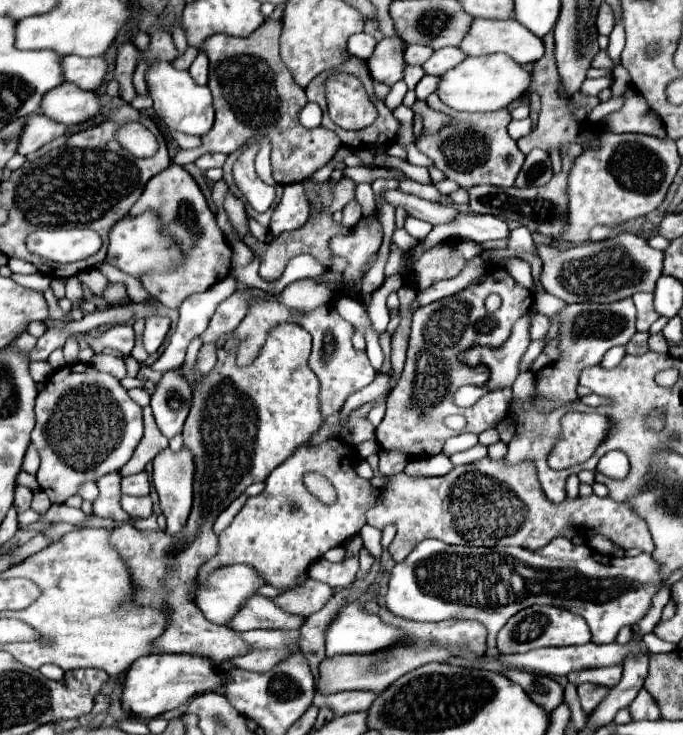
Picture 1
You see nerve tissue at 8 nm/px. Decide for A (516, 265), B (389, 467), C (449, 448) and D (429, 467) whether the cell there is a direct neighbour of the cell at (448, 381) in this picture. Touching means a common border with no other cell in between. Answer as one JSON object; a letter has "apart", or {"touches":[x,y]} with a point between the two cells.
{"A":{"touches":[516,281]},"B":{"touches":[399,450]},"C":{"touches":[444,442]},"D":{"touches":[426,456]}}

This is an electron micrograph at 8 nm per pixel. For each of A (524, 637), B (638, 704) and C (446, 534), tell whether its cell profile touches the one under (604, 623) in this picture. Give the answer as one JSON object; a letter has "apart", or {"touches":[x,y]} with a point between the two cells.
{"A":{"touches":[552,605]},"B":"apart","C":{"touches":[481,545]}}

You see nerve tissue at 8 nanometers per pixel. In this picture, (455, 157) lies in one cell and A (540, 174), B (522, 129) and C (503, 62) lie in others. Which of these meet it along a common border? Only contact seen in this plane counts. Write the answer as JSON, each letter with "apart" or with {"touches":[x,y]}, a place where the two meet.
{"A":{"touches":[519,170]},"B":{"touches":[508,131]},"C":{"touches":[465,111]}}

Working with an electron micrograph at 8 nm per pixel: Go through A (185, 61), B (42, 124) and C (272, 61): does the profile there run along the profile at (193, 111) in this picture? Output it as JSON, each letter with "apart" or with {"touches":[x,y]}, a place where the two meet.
{"A":{"touches":[178,68]},"B":"apart","C":{"touches":[213,108]}}

